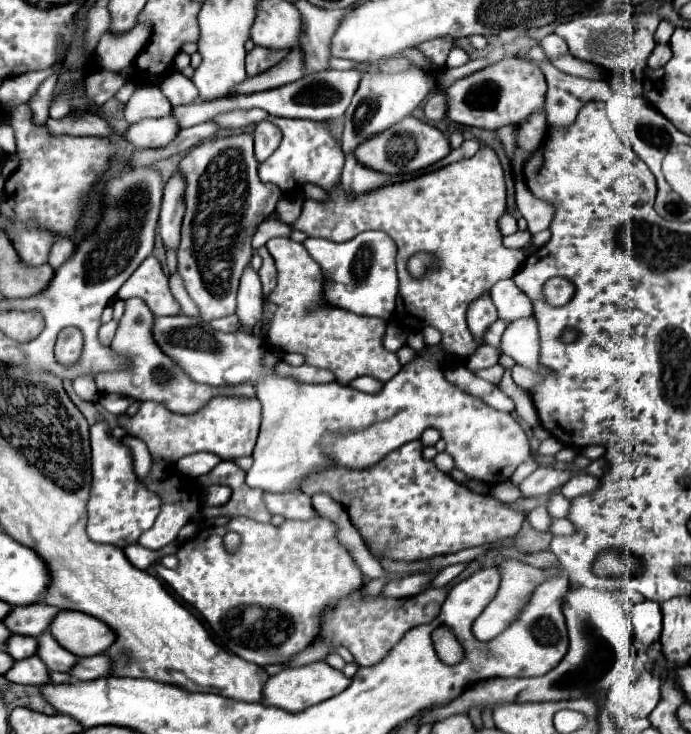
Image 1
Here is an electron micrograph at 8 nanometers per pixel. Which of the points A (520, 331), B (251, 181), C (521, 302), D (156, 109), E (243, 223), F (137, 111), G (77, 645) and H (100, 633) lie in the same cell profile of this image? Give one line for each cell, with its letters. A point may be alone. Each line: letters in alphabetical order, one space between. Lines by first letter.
A
B E
C
D F
G H

